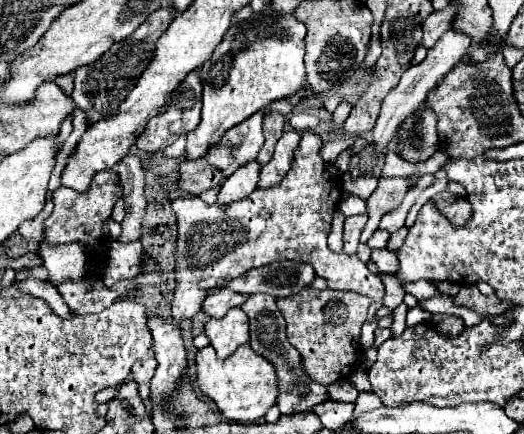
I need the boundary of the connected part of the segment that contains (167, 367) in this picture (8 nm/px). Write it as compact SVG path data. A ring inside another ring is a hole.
M153 315L147 319L147 327L153 333L153 351L159 363L151 381L151 401L157 401L157 397L163 397L165 393L173 393L177 381L181 379L183 367L187 365L187 353L179 323Z

